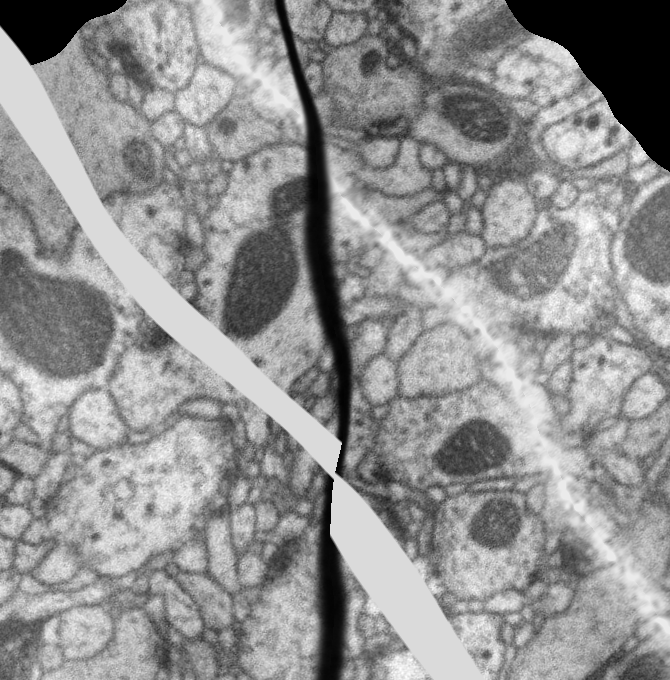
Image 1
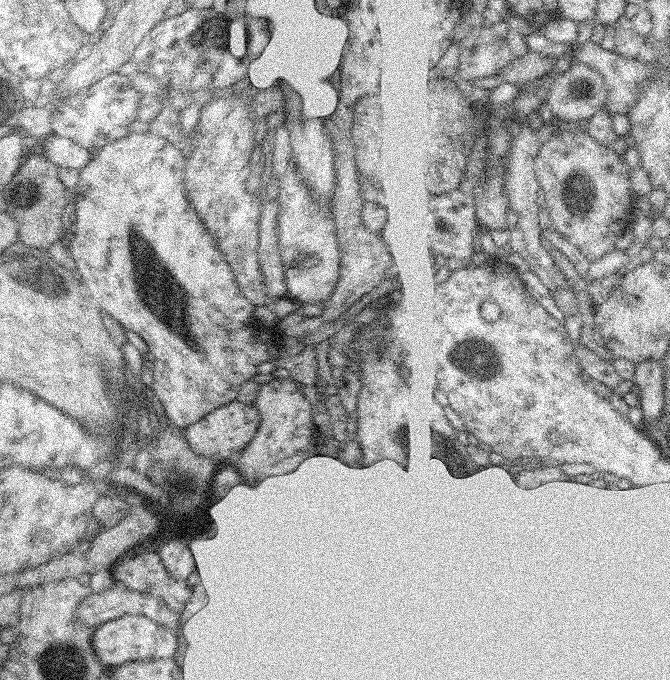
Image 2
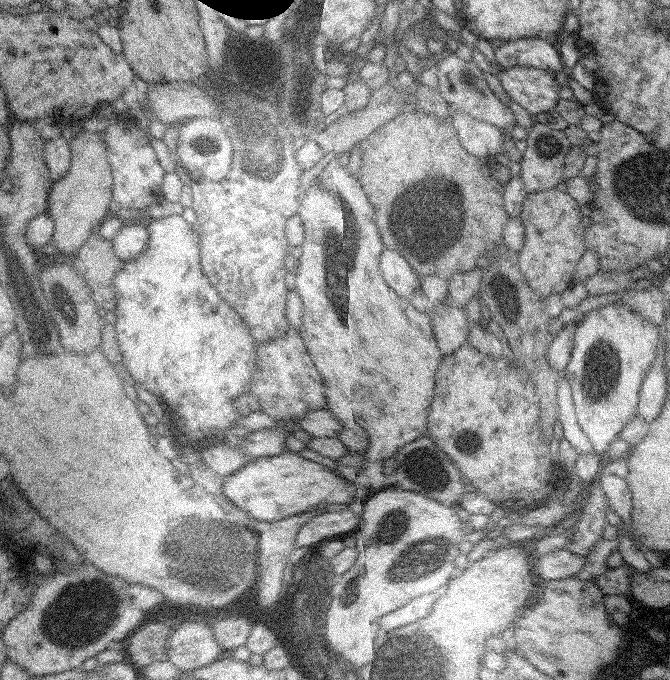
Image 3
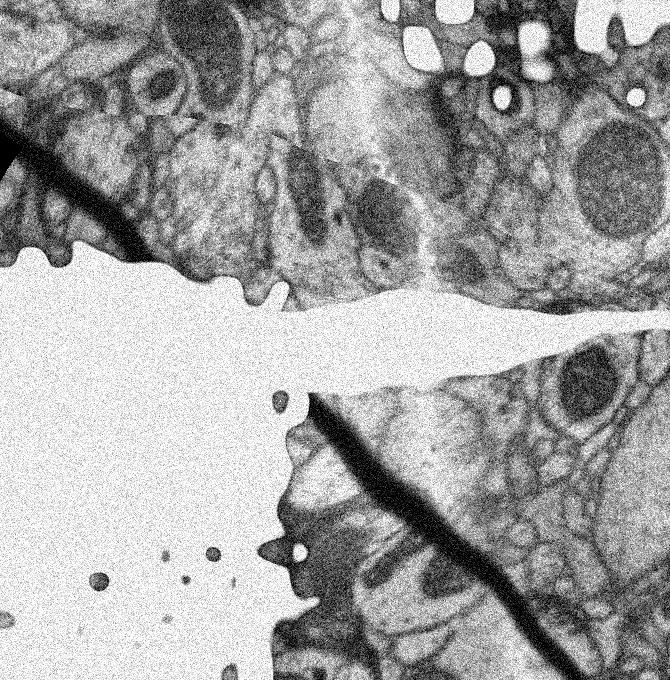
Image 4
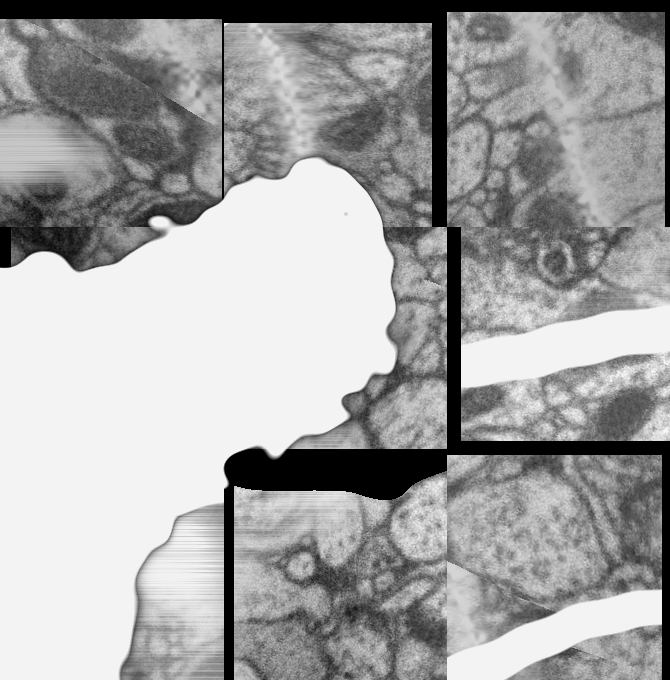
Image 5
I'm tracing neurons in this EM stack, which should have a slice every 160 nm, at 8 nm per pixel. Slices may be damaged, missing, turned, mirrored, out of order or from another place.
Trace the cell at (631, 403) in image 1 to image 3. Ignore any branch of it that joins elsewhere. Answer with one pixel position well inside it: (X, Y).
(534, 90)

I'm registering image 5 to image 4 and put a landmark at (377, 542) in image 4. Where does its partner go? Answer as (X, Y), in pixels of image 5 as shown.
(107, 134)

